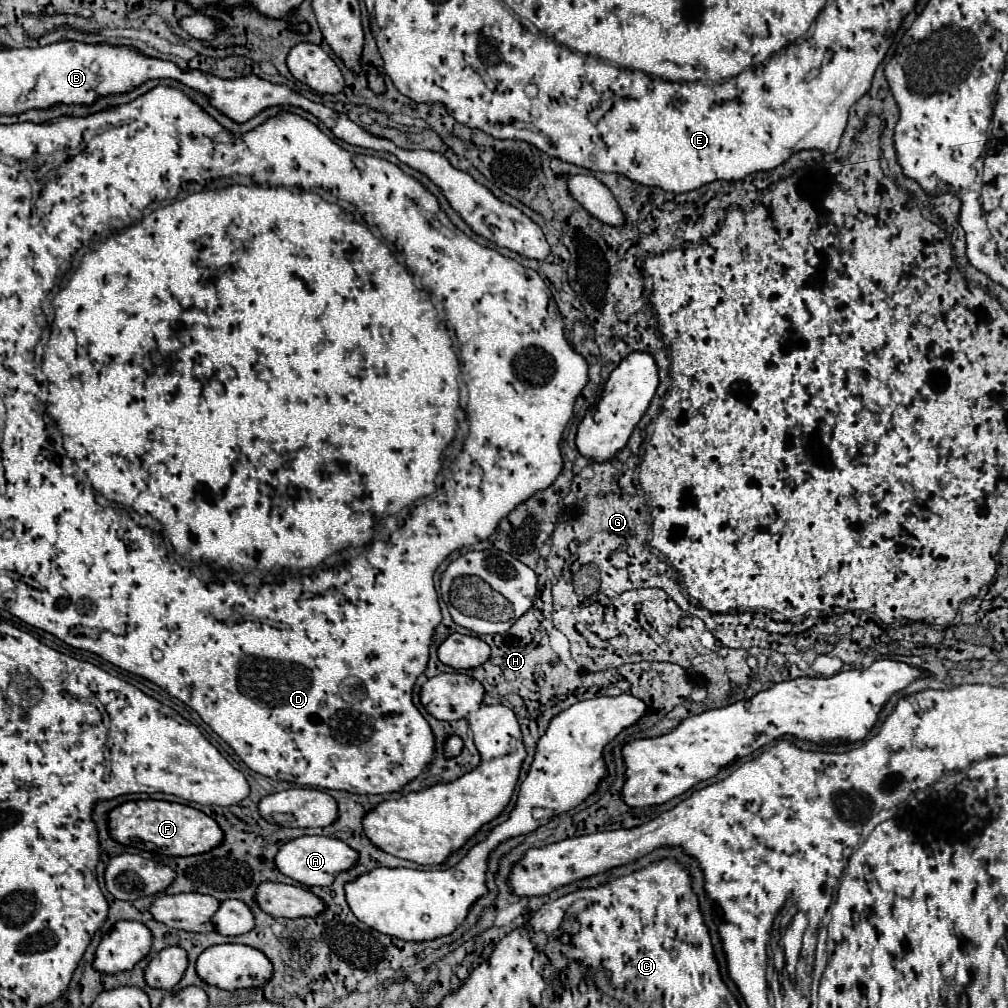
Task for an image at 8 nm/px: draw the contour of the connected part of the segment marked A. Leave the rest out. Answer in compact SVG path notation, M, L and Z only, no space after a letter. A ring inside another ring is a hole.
M301 836L287 844L283 844L275 856L275 866L281 874L293 878L305 886L331 886L335 874L341 870L349 870L355 864L355 850L351 850L345 842L329 838L329 836Z

